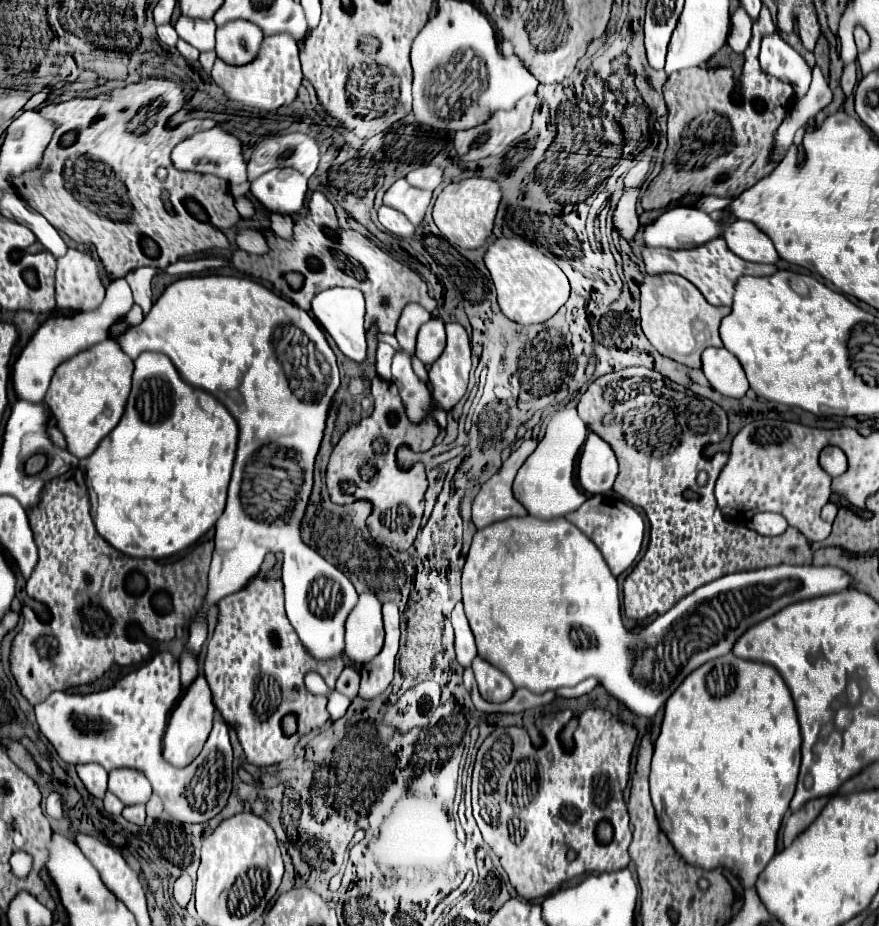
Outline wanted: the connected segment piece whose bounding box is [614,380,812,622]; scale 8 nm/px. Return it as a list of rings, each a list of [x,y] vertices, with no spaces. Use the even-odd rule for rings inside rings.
[[[672,380],[664,382],[664,394],[648,394],[648,402],[644,402],[644,406],[640,406],[640,410],[628,410],[628,414],[624,414],[624,422],[620,422],[620,450],[614,450],[614,454],[620,454],[620,458],[618,458],[620,474],[618,474],[616,482],[614,482],[614,492],[616,492],[620,498],[628,500],[630,504],[640,506],[640,508],[646,512],[646,516],[648,516],[648,520],[650,520],[650,526],[652,526],[652,530],[650,530],[650,544],[648,544],[646,554],[640,558],[640,562],[632,568],[632,572],[630,572],[630,574],[626,576],[626,580],[624,580],[624,612],[626,612],[628,618],[638,620],[638,622],[648,622],[650,618],[654,618],[654,616],[666,612],[674,602],[678,602],[678,600],[684,598],[686,594],[694,592],[698,586],[702,586],[702,584],[706,584],[706,582],[712,582],[712,580],[716,580],[716,578],[720,578],[720,576],[724,576],[724,574],[730,574],[730,572],[756,570],[756,568],[778,566],[778,564],[812,564],[812,548],[810,548],[810,542],[804,538],[804,534],[800,534],[800,530],[788,528],[784,534],[768,538],[768,536],[760,536],[758,532],[746,528],[744,524],[738,524],[738,522],[732,522],[732,520],[724,518],[722,512],[718,510],[716,500],[714,500],[714,480],[718,478],[720,470],[724,468],[724,464],[726,464],[726,460],[728,460],[728,454],[714,454],[712,458],[706,458],[706,456],[704,456],[704,450],[706,450],[706,446],[710,446],[710,444],[718,444],[718,442],[726,436],[726,432],[728,432],[728,418],[726,418],[726,412],[724,412],[718,404],[714,404],[714,402],[708,400],[708,398],[702,398],[702,396],[694,394],[692,390],[680,386],[680,384],[672,382]],[[702,470],[708,474],[708,482],[706,482],[704,486],[698,486],[696,478],[698,478],[698,474],[700,474]]]

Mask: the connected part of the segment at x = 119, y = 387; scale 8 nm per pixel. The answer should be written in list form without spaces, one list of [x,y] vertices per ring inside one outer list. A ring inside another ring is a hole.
[[[110,338],[92,346],[92,350],[84,350],[84,354],[72,356],[56,368],[44,402],[48,404],[58,428],[66,436],[68,450],[72,450],[74,456],[90,456],[100,440],[108,436],[120,422],[126,398],[130,394],[132,370],[132,360]]]

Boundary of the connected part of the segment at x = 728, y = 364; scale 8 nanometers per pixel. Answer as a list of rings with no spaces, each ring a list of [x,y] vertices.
[[[706,348],[702,354],[702,370],[712,388],[724,396],[742,398],[748,390],[748,380],[738,358],[726,348]]]

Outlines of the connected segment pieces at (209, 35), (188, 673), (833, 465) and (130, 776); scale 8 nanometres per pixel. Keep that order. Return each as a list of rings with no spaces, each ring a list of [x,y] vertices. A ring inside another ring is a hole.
[[[180,16],[176,22],[176,32],[182,40],[198,48],[200,52],[204,50],[214,50],[214,34],[216,34],[216,24],[214,20],[200,20],[200,18],[188,18]]]
[[[182,652],[182,656],[180,656],[180,670],[182,670],[182,686],[188,688],[192,684],[192,680],[196,678],[196,674],[198,674],[198,660],[194,656],[190,658],[190,654]]]
[[[826,446],[820,452],[820,466],[832,476],[838,478],[840,474],[844,474],[844,470],[848,470],[848,460],[844,456],[844,452],[838,446]]]
[[[132,768],[112,770],[110,780],[108,780],[108,790],[112,794],[116,794],[126,806],[146,804],[152,794],[152,788],[150,788],[150,782],[146,780],[146,776]]]

